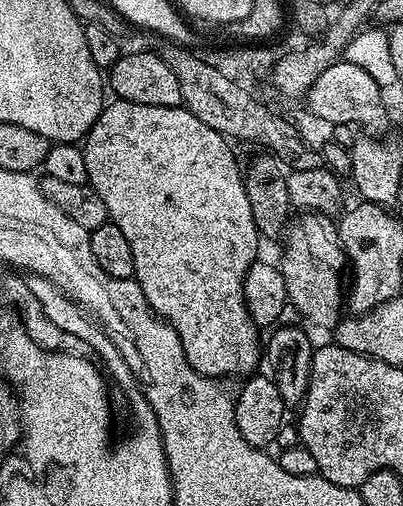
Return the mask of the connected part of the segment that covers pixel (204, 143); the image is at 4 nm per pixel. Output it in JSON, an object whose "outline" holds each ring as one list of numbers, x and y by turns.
{"outline":[[120,99,106,104,102,109,99,119,89,129,89,136,84,138,83,148,87,159,87,175,89,176,90,187,103,199,103,203,109,212,109,221,127,238,127,243,131,246,131,256,135,259,135,271,133,277,143,287,143,295,147,303,157,316,173,328,179,335,183,343,183,351,187,355,187,363,195,367,202,377,212,377,214,379,226,379,233,377,236,373,249,375,263,357,263,345,257,342,259,327,251,319,247,311,247,303,243,295,243,283,245,276,253,262,258,260,257,241,259,234,255,227,255,219,251,219,251,202,245,190,245,178,243,169,237,166,237,157,233,154,234,146,220,133,216,133,207,123,199,123,195,115,191,115,185,107,147,107,143,103,131,103]]}

